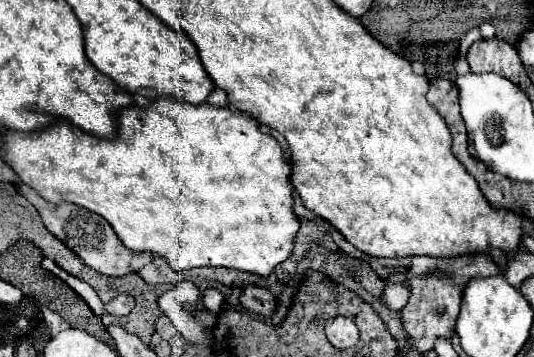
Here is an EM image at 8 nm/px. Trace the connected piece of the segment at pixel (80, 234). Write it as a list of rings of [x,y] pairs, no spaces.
[[[22,185],[20,193],[38,209],[40,217],[42,217],[42,223],[44,227],[58,239],[62,239],[62,243],[72,251],[76,253],[88,267],[96,269],[98,273],[102,275],[114,275],[114,277],[120,277],[120,275],[128,275],[128,273],[136,273],[140,271],[144,265],[148,265],[152,261],[152,253],[146,251],[146,253],[136,253],[136,251],[130,251],[122,245],[122,241],[118,239],[118,235],[114,233],[114,229],[110,227],[110,223],[106,219],[102,219],[100,215],[94,215],[92,211],[84,209],[84,207],[78,207],[78,205],[54,205],[46,199],[42,199],[34,189]]]

